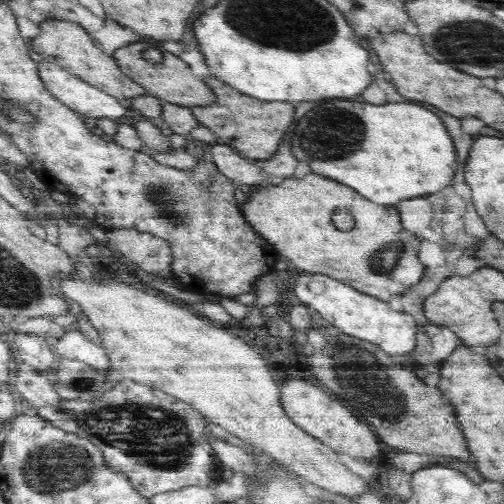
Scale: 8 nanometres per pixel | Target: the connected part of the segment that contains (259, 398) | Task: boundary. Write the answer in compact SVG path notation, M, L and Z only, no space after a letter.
M99 278L86 280L64 279L60 282L60 286L62 294L64 294L66 298L70 298L70 300L75 302L75 307L82 313L84 312L84 316L88 317L92 326L94 326L99 333L100 340L102 341L101 346L104 348L106 355L108 355L108 359L111 361L109 387L112 388L117 383L127 379L132 380L133 382L138 382L143 386L148 386L149 388L164 390L165 394L172 394L172 396L176 396L178 400L184 400L184 402L188 402L190 406L194 406L194 408L198 410L198 413L202 414L206 420L225 428L229 433L240 438L240 440L251 444L253 448L256 448L256 450L268 453L268 456L276 459L278 463L284 465L293 474L298 476L298 478L305 479L322 490L325 489L326 491L336 494L344 494L344 496L358 496L358 494L364 494L364 492L372 492L372 490L368 490L368 486L366 486L364 478L357 476L354 472L351 472L346 468L346 466L344 466L342 461L340 461L340 454L336 453L329 446L326 446L323 442L320 442L319 439L314 438L307 432L304 432L304 430L299 426L296 426L295 422L292 422L292 419L288 418L288 415L284 413L284 408L280 405L281 392L278 390L278 386L276 386L276 382L274 382L274 378L272 378L272 374L270 374L270 370L268 370L268 366L266 366L264 358L262 358L260 354L254 352L254 348L252 348L252 346L248 345L246 342L242 342L242 340L240 340L236 335L226 332L224 326L220 326L217 323L206 321L206 319L198 317L198 315L192 312L190 308L187 308L182 304L176 305L175 303L166 301L166 299L161 299L156 295L145 293L140 289L132 287L132 285L128 283L108 280L102 281Z

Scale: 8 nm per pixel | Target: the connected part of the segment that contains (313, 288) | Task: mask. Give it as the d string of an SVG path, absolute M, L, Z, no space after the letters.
M310 272L300 273L296 279L294 292L305 306L314 308L329 325L340 328L344 334L352 334L354 338L362 338L372 345L393 356L406 356L416 348L417 324L412 315L404 311L394 311L389 302L364 294L339 279L332 280L322 274Z

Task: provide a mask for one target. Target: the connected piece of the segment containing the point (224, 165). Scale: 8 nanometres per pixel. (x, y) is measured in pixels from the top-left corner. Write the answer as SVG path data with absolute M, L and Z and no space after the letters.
M213 144L210 147L212 160L217 169L238 184L264 184L266 173L251 164L251 159L238 154L233 148Z

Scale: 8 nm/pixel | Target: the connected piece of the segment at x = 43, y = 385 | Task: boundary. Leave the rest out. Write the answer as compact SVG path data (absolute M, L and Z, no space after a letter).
M18 360L16 380L12 385L17 395L24 397L32 407L54 407L66 402L52 386L50 378L34 370L34 367Z

